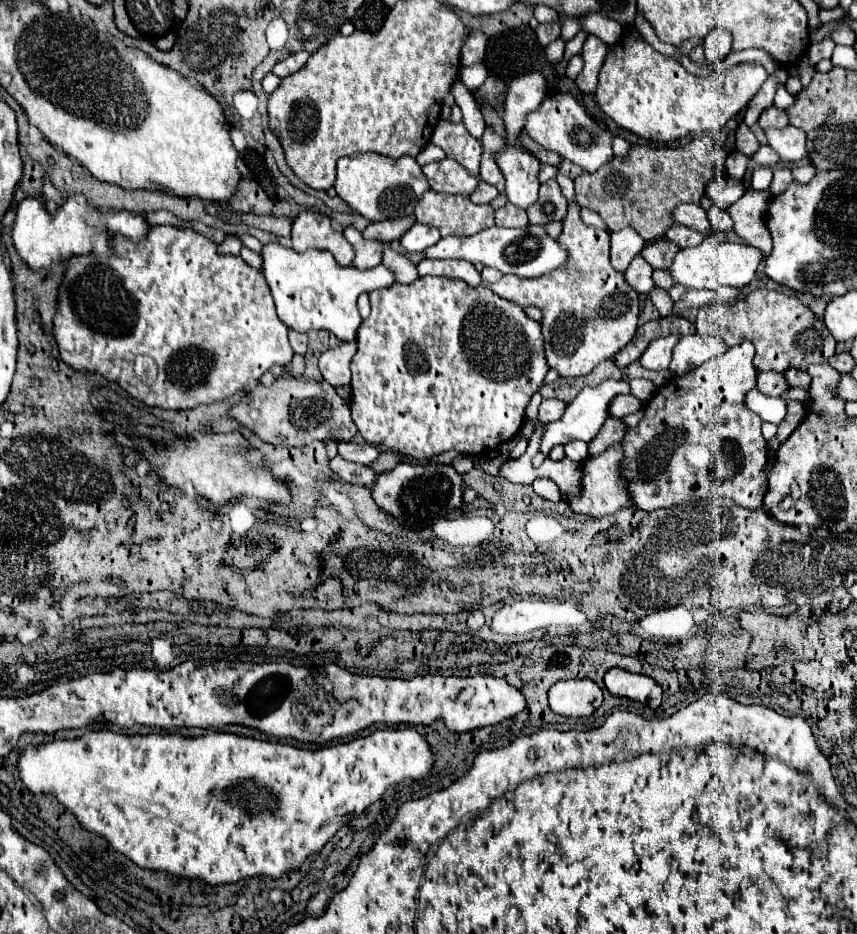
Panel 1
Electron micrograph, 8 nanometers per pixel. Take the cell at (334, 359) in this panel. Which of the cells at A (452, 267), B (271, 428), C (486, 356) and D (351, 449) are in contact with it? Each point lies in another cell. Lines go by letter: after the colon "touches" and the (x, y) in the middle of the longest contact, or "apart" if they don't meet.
A: apart
B: touches (328, 383)
C: touches (350, 362)
D: apart

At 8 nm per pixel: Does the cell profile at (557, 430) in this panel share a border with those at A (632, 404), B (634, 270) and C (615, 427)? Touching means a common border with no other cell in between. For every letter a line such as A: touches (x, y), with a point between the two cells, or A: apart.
A: touches (613, 399)
B: apart
C: touches (600, 429)

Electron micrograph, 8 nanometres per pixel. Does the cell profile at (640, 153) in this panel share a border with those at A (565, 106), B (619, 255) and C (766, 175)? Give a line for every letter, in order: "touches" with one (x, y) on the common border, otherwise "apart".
A: touches (600, 167)
B: touches (634, 230)
C: apart

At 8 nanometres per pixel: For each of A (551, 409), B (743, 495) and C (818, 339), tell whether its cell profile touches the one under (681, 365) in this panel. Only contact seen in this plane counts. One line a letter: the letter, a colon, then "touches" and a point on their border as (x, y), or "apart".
A: apart
B: touches (701, 364)
C: touches (714, 335)

